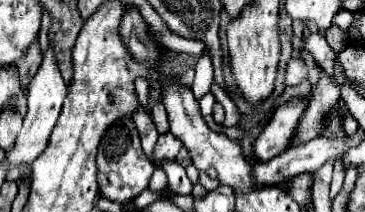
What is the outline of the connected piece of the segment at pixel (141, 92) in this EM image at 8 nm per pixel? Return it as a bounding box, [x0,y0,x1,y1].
[135,77,151,114]

